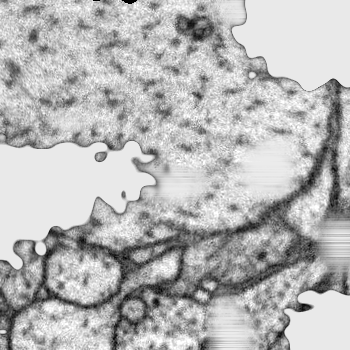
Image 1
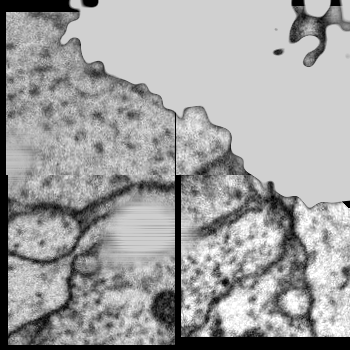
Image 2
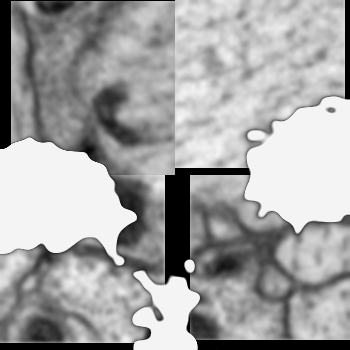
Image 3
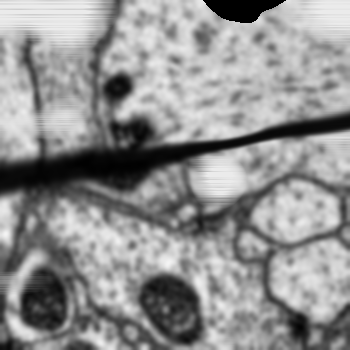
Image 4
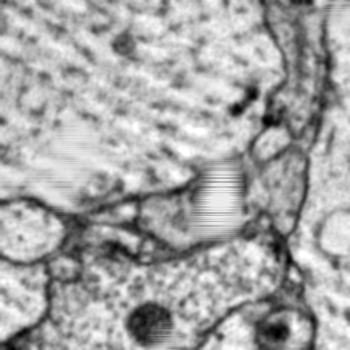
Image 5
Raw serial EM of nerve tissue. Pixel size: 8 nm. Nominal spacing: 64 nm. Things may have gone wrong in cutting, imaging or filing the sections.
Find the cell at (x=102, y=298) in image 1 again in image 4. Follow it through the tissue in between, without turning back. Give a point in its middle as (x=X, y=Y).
(x=295, y=210)

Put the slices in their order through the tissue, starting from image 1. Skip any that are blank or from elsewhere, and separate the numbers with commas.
1, 2, 5, 3, 4

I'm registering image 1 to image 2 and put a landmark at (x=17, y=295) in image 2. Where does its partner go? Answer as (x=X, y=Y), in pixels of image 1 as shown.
(x=62, y=349)

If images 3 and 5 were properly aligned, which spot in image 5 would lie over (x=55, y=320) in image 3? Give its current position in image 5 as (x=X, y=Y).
(x=264, y=309)

